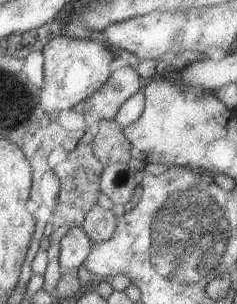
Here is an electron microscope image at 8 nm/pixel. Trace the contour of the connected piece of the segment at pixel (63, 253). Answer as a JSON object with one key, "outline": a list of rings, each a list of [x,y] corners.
{"outline":[[[82,227],[69,229],[60,239],[59,265],[63,271],[73,272],[79,267],[90,252],[92,241]]]}

